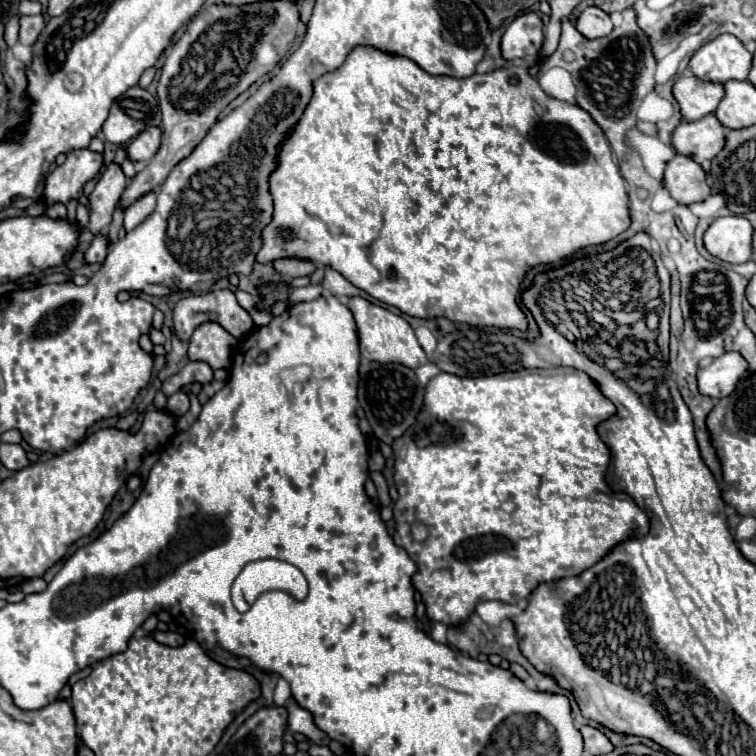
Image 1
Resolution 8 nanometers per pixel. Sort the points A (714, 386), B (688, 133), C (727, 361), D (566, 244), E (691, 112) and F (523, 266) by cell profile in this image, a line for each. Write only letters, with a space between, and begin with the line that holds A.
A C
B
D F
E

